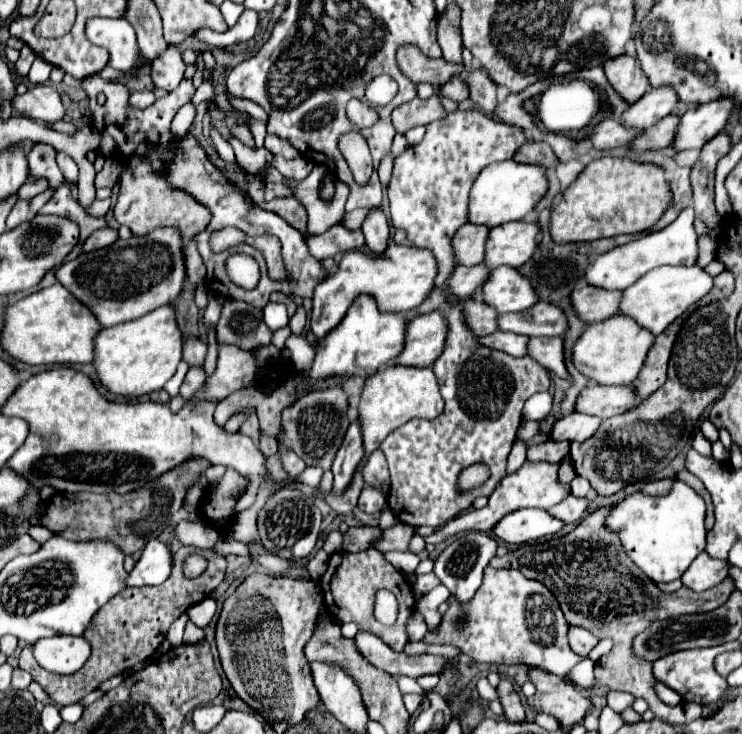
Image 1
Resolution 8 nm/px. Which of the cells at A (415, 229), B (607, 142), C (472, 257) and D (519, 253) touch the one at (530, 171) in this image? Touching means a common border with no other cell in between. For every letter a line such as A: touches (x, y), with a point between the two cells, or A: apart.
A: touches (475, 181)
B: apart
C: touches (477, 225)
D: touches (508, 222)

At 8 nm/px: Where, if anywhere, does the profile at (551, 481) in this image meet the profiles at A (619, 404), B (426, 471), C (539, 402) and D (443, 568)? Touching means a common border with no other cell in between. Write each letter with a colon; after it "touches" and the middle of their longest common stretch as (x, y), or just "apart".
A: apart
B: touches (452, 518)
C: apart
D: touches (473, 530)

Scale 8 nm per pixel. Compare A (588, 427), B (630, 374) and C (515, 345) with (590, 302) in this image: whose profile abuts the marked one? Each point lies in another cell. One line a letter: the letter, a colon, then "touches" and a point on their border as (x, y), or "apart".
A: apart
B: touches (603, 319)
C: apart

